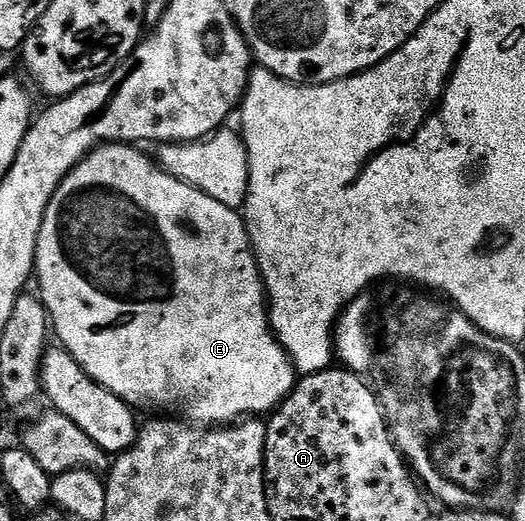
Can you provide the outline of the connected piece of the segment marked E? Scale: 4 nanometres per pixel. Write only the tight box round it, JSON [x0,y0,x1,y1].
[34,144,298,428]

